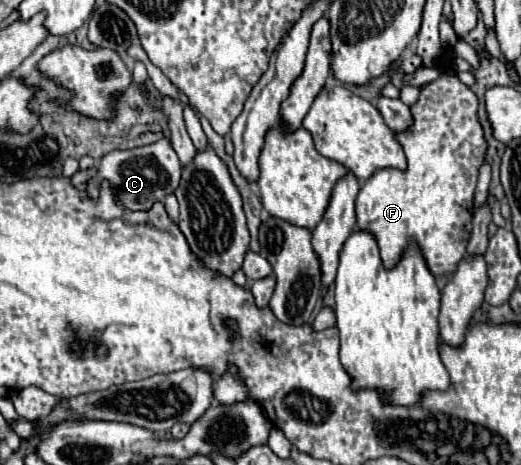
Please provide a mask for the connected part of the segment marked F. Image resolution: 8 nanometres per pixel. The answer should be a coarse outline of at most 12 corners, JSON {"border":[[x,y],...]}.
{"border":[[456,77],[422,87],[396,135],[406,171],[356,199],[384,267],[408,243],[452,275],[486,141]]}

